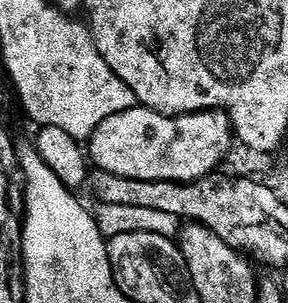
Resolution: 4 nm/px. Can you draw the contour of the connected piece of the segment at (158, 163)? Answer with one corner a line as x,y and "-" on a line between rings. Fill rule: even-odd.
136,107
121,111
121,115
109,115
109,119
105,119
105,123
93,131
89,138
89,161
95,169
109,171
109,175
121,175
125,179
193,183
212,176
218,170
215,168
231,153
231,141
233,145
231,118
225,113
212,111
170,117
152,109

